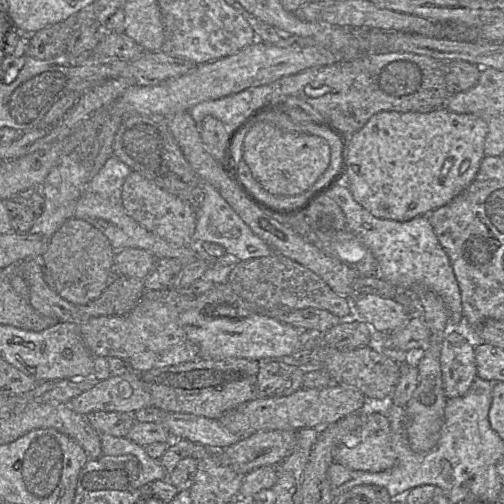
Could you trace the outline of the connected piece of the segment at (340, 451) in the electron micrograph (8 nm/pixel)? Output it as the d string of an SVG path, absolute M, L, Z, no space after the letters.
M372 413L364 423L342 438L332 452L334 463L352 471L382 472L396 464L387 417Z

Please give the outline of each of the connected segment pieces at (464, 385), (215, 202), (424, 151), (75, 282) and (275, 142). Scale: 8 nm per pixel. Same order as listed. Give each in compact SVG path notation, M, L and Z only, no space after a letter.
M450 329L442 342L440 368L447 399L465 395L477 377L474 347L460 333Z
M203 183L204 200L196 210L196 225L193 234L195 243L211 242L221 245L227 254L234 255L239 261L269 256L273 250L240 218L221 194L209 183Z
M447 108L426 113L397 111L379 112L373 115L360 130L346 138L346 148L343 157L347 167L347 173L343 182L348 186L354 200L377 218L406 222L417 216L428 216L432 211L452 201L472 183L479 171L481 161L485 157L484 144L487 133L488 125L479 116L455 113Z
M73 217L51 236L41 261L55 282L55 291L66 301L82 306L99 298L111 282L114 255L115 250L101 231Z
M257 122L244 139L243 159L253 177L270 194L300 194L310 189L329 167L330 146L320 137L292 134L270 123Z

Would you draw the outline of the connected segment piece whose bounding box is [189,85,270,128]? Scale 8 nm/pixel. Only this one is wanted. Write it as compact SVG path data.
M266 85L247 88L217 100L198 103L189 112L198 126L206 116L213 116L231 128L252 109L266 102L269 90Z

